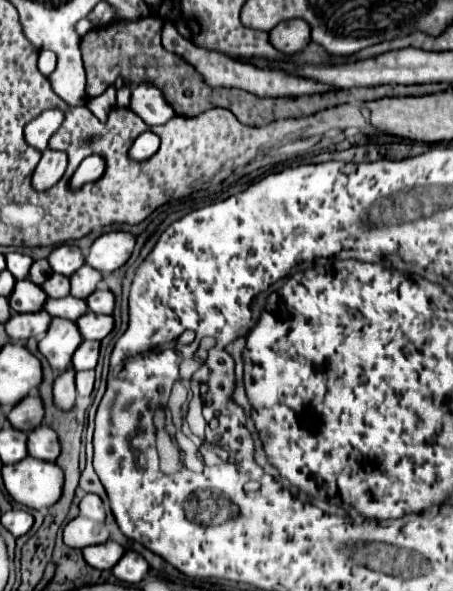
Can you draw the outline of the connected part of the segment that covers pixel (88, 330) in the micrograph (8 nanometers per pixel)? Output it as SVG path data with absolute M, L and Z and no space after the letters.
M88 311L76 321L76 325L80 327L80 333L84 339L100 341L112 331L114 317L112 315L94 315L92 311Z

